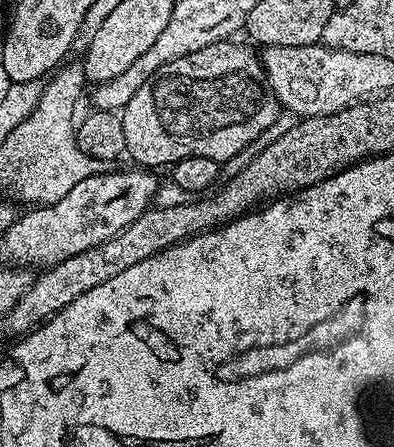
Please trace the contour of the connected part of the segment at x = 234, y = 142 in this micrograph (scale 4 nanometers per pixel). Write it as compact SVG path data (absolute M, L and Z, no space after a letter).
M239 40L219 41L210 47L202 47L202 51L194 51L190 55L182 55L182 59L174 59L174 63L166 63L151 77L134 99L126 103L122 110L122 131L126 131L126 153L133 157L140 167L171 167L190 155L206 155L206 159L214 159L227 163L236 157L247 145L252 145L272 124L276 116L282 113L276 96L266 84L264 66L257 50L251 44L239 45Z

